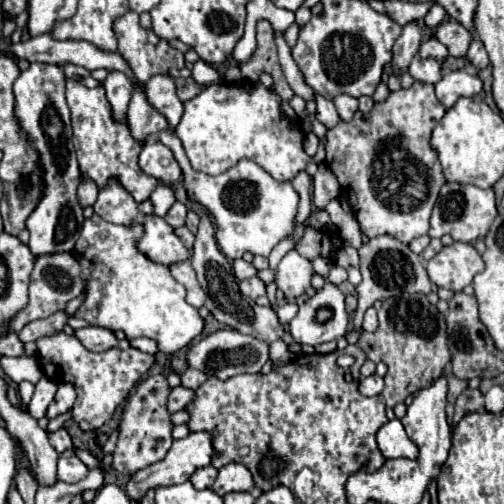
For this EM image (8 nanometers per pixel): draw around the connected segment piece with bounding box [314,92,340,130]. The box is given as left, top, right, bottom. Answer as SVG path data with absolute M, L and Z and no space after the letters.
M316 92L315 102L318 104L318 108L316 108L316 116L314 116L314 118L316 118L318 122L322 122L328 130L334 128L334 126L338 124L338 120L340 120L340 118L338 118L338 112L336 112L336 108L334 108L334 104L332 104L330 100L324 100L324 98L316 94Z

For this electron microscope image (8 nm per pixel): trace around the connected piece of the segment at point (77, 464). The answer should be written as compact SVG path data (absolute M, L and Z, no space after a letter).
M60 456L58 458L58 480L76 482L88 474L86 464L78 456Z

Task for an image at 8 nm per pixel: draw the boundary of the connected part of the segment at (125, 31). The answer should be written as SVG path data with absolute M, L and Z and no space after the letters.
M126 12L118 20L114 20L114 34L118 40L118 52L124 56L124 60L132 66L136 80L144 82L148 76L156 74L166 74L170 68L184 68L184 54L170 48L166 40L156 36L152 30L146 30L140 26L140 18L136 12Z

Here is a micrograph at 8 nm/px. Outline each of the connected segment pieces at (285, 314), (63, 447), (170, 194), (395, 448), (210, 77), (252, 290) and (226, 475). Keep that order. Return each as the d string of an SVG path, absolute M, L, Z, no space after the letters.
M288 302L288 304L278 306L278 308L276 308L276 314L278 314L280 324L288 324L288 322L292 320L292 316L296 316L296 308L298 308L296 302Z
M60 428L58 432L52 432L52 434L48 434L48 436L50 436L50 444L52 444L58 452L66 452L66 450L72 448L72 438L70 438L70 434L68 434L64 428Z
M160 184L160 186L152 192L150 200L152 200L152 204L154 204L154 214L158 214L158 216L166 216L168 208L176 202L174 190L172 190L168 184Z
M398 418L388 420L376 434L376 442L380 452L386 458L408 458L414 460L416 458L416 444L412 444L412 440L408 440L406 430L402 426L402 422Z
M198 60L192 68L192 78L198 82L198 84L218 84L220 82L220 76L218 72L210 66L210 64L204 64L204 60Z
M252 276L252 278L240 282L240 292L248 298L258 298L258 296L266 294L266 284L258 276Z
M226 464L224 468L220 468L218 478L212 486L218 496L224 496L228 492L250 492L252 488L254 480L244 464Z

